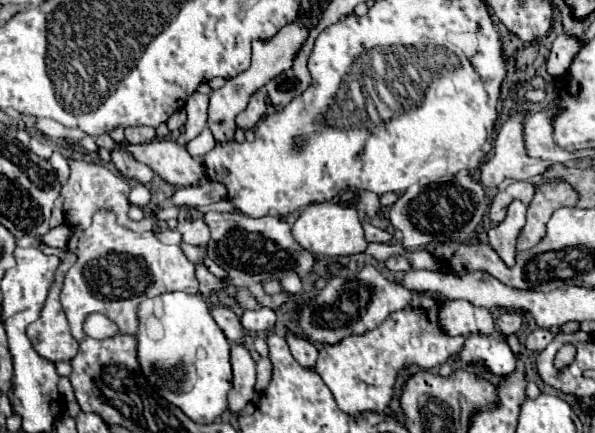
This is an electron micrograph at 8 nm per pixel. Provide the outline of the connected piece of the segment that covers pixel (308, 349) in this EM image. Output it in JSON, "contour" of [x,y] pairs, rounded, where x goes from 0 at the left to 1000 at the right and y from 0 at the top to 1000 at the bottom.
{"contour":[[[481,776],[484,785],[484,799],[487,799],[487,813],[494,822],[494,831],[508,845],[508,850],[518,850],[524,855],[528,841],[531,841],[531,827],[534,827],[534,808],[524,790],[511,785],[511,781],[501,781],[501,776]]]}

